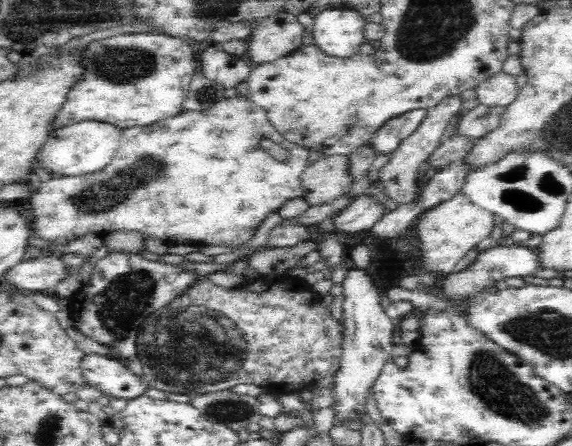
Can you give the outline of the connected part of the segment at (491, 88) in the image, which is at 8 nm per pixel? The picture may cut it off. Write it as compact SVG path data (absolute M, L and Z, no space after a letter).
M499 72L475 89L481 104L507 107L518 95L517 79L509 73Z

